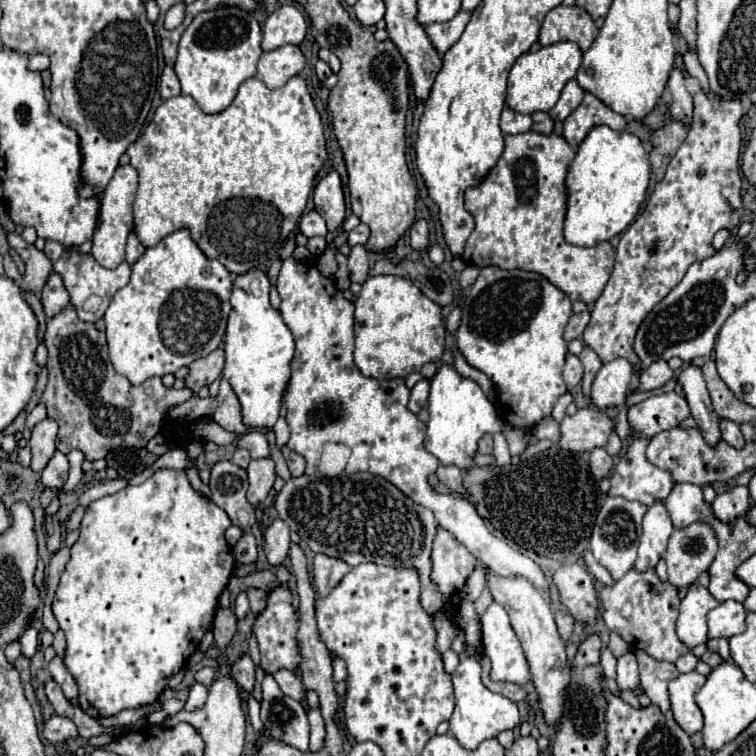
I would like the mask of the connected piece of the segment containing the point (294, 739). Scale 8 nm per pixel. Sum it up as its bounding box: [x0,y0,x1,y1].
[261,674,309,750]

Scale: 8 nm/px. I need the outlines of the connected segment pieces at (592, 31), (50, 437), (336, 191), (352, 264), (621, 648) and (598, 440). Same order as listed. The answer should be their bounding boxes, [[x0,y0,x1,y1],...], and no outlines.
[[539,6,599,52],[29,418,57,472],[313,170,345,232],[349,246,369,282],[609,632,629,656],[559,408,613,452]]

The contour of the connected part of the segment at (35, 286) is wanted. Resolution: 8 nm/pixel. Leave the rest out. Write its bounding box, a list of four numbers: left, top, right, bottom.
[7,234,53,294]

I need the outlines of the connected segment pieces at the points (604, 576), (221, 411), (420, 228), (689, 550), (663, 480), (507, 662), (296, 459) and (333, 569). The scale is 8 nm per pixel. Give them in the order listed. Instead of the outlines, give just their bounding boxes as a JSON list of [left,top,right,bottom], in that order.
[[585,550,615,586],[213,378,251,436],[409,218,429,250],[663,522,717,588],[609,436,675,506],[481,604,531,686],[281,446,305,476],[313,554,351,598]]

